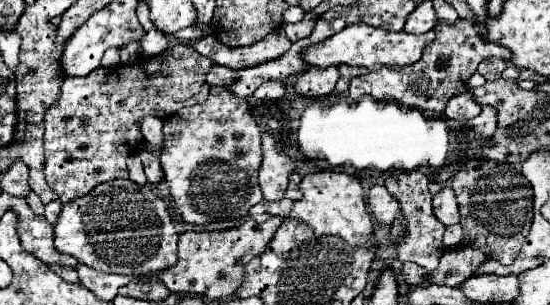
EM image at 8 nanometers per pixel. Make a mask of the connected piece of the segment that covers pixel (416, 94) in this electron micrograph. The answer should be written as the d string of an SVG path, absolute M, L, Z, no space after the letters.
M456 21L452 25L442 23L434 27L434 33L436 33L436 39L430 45L426 45L420 61L408 67L386 67L384 65L376 71L354 77L348 89L350 97L358 99L363 95L370 95L378 101L390 100L399 105L416 107L416 109L444 111L452 95L466 91L468 79L476 71L482 59L488 59L488 57L500 57L504 61L512 59L512 51L506 51L506 47L500 47L496 43L486 43L484 39L480 39L470 21Z

